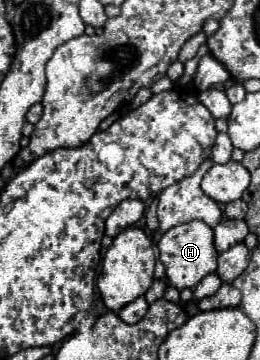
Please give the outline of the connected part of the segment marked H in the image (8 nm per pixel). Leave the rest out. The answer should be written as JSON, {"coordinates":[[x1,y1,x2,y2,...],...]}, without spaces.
{"coordinates":[[193,220,187,224,179,224,165,232,157,244,159,258,167,272,169,286,183,290,183,288,195,288,203,276,217,270,217,250,213,246,213,230,203,224,201,220]]}

